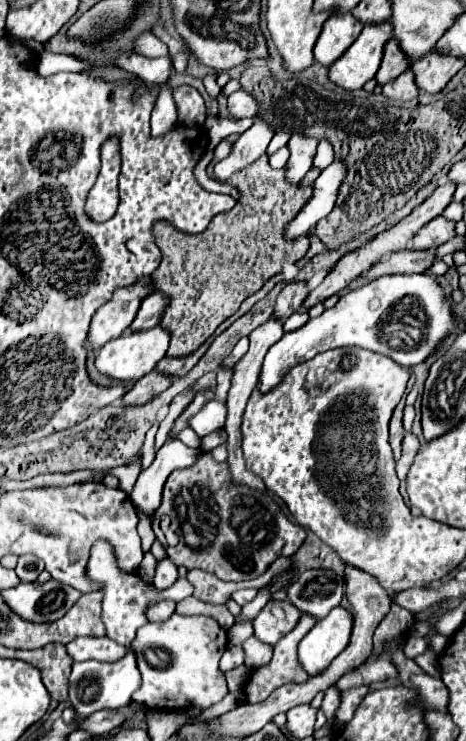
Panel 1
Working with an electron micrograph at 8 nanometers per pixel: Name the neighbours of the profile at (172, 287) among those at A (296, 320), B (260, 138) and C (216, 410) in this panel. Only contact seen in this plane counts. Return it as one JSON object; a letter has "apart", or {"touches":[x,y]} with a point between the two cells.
{"A":"apart","B":{"touches":[244,168]},"C":"apart"}

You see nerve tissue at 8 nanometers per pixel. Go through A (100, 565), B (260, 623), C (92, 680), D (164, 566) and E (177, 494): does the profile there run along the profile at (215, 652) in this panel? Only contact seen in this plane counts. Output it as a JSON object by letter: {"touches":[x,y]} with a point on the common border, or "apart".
{"A":{"touches":[136,633]},"B":"apart","C":{"touches":[138,670]},"D":"apart","E":"apart"}

